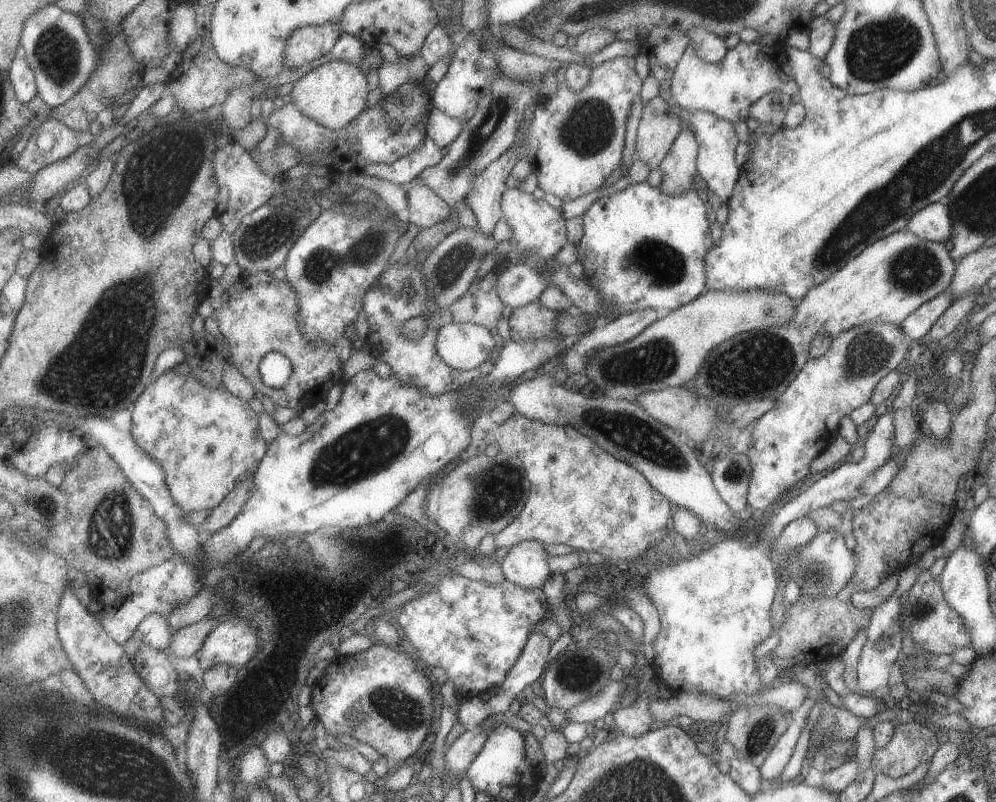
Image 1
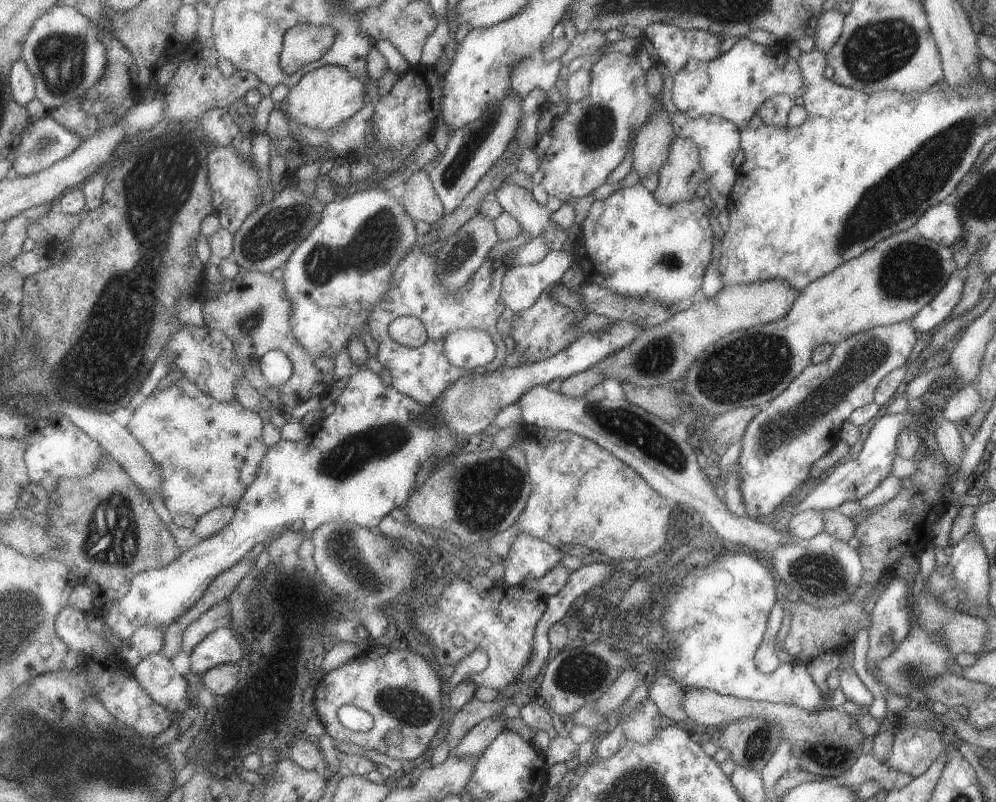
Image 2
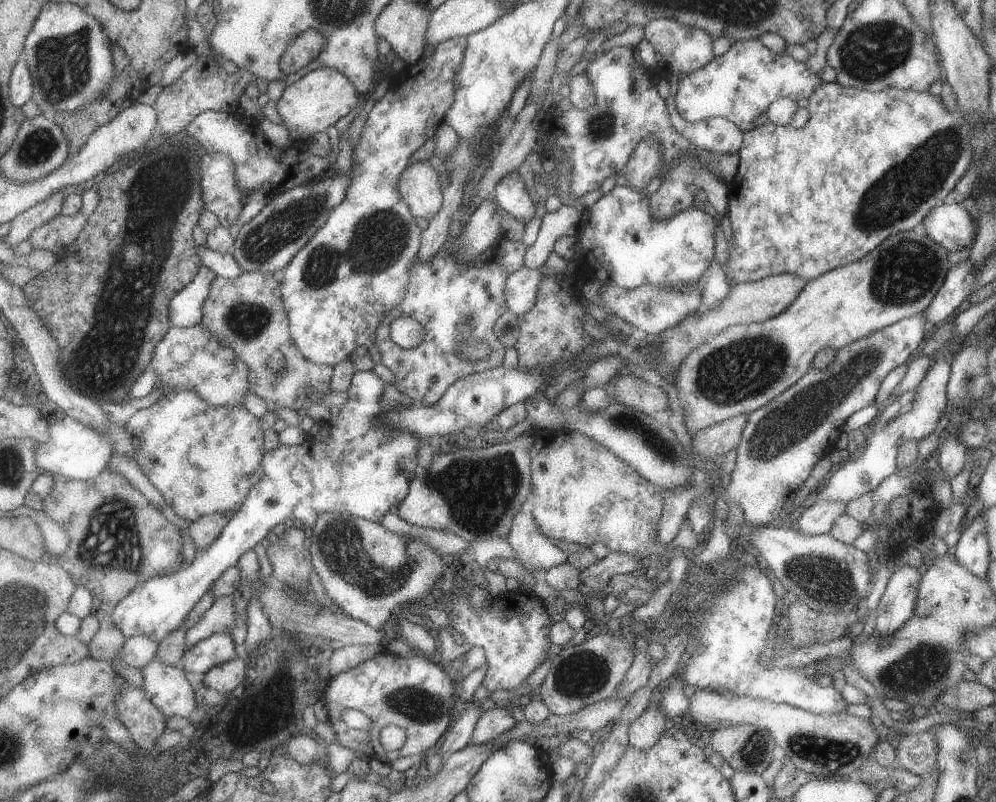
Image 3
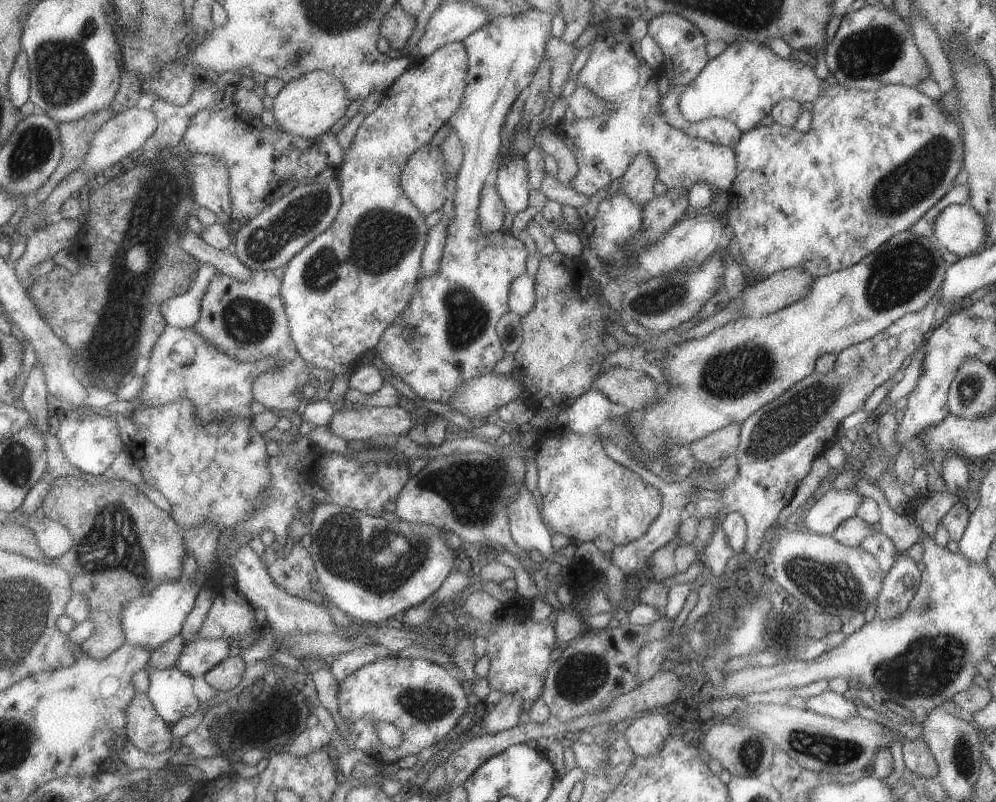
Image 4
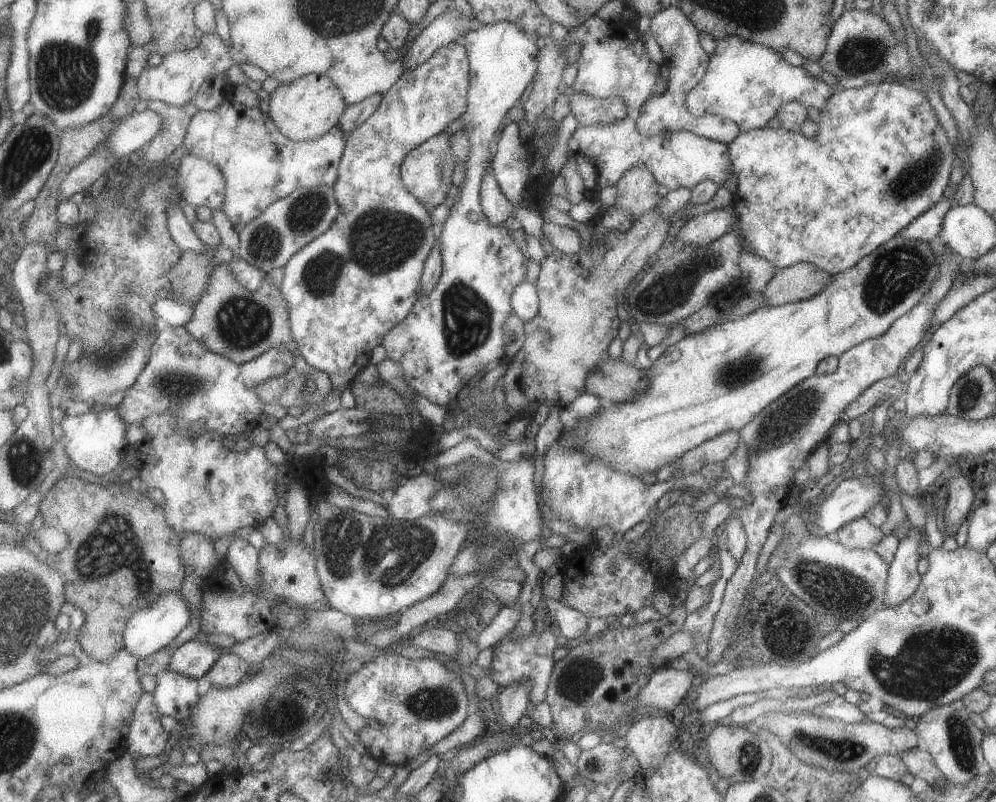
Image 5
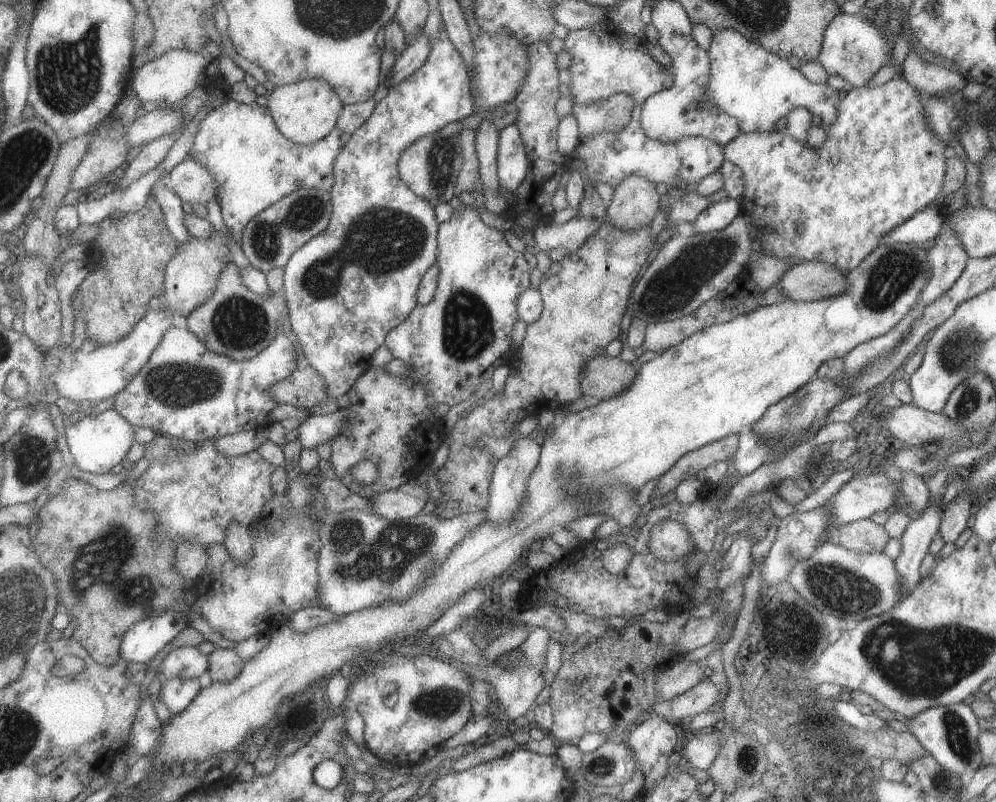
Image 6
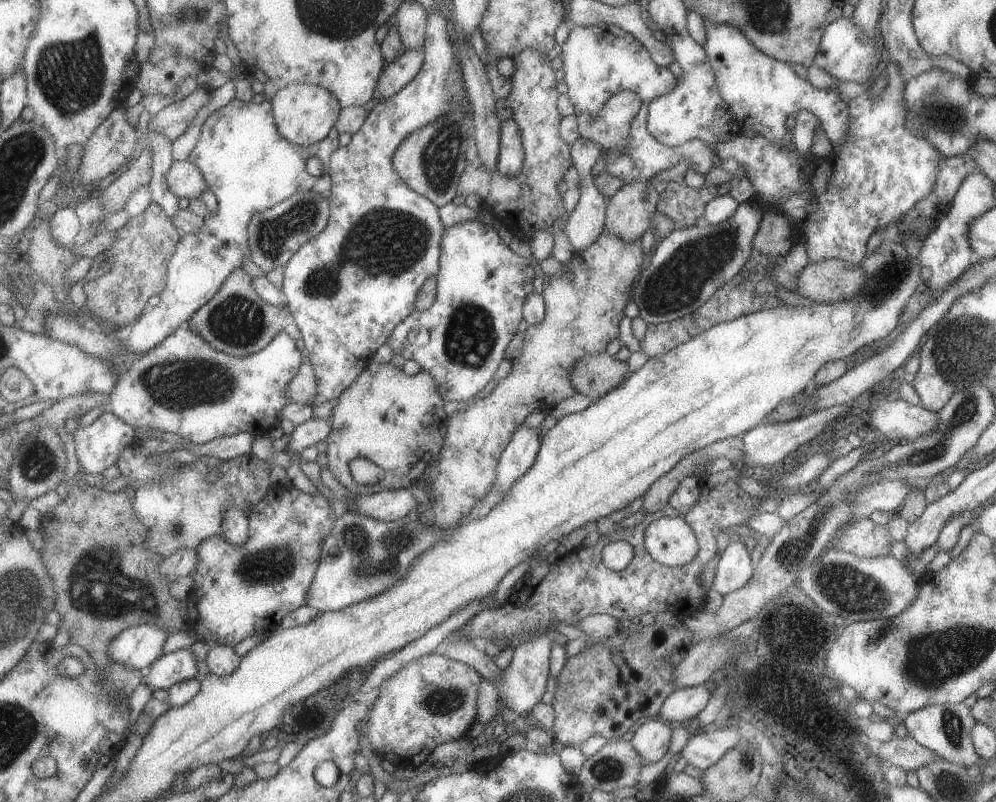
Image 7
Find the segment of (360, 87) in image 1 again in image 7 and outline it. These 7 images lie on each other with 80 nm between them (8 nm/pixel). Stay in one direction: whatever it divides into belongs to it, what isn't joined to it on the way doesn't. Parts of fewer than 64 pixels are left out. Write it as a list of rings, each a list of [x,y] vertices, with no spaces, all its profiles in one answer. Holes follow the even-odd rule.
[[[291,83],[278,89],[271,102],[281,134],[299,145],[311,145],[327,139],[343,109],[340,100],[330,90],[316,84]]]

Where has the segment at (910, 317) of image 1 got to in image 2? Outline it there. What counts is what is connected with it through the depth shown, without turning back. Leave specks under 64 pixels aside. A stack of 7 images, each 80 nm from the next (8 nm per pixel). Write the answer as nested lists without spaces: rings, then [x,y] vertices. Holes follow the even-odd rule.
[[[955,270],[947,279],[945,286],[928,302],[909,322],[914,326],[916,334],[935,330],[942,325],[951,314],[952,308],[960,299],[964,287],[964,270]]]

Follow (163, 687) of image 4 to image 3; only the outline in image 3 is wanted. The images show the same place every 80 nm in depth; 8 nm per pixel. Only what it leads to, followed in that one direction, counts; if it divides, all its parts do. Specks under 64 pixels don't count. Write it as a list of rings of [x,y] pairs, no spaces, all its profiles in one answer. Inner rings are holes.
[[[153,659],[141,670],[141,674],[145,680],[143,688],[149,700],[152,700],[167,718],[189,718],[195,712],[195,688],[185,676],[184,669]]]

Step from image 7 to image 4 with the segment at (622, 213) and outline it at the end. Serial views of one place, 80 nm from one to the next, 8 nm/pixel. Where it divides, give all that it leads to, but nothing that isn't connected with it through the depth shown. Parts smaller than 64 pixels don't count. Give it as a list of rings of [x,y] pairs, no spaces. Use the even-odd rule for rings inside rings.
[[[645,153],[638,154],[621,175],[620,188],[634,205],[646,205],[656,195],[653,184],[657,182],[655,165]]]

